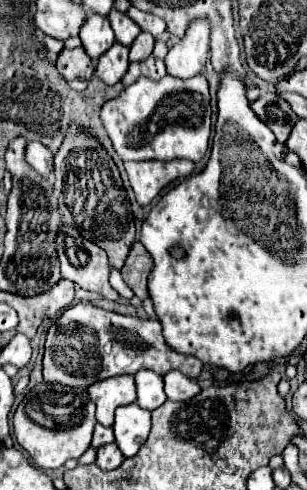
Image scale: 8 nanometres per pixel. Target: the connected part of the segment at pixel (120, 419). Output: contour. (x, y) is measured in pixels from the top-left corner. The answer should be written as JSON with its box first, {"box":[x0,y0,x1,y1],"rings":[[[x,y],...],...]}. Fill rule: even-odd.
{"box":[114,403,150,457],"rings":[[[136,403],[118,407],[114,419],[114,433],[116,445],[120,447],[124,457],[136,455],[150,433],[150,411],[138,407]]]}

